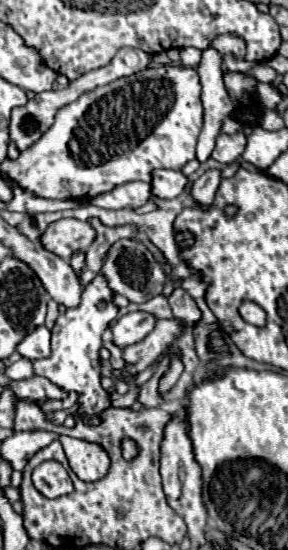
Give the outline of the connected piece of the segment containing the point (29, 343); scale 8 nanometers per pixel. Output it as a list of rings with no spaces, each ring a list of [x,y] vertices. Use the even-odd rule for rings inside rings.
[[[36,326],[16,348],[24,358],[36,360],[50,354],[50,330],[46,326]]]

